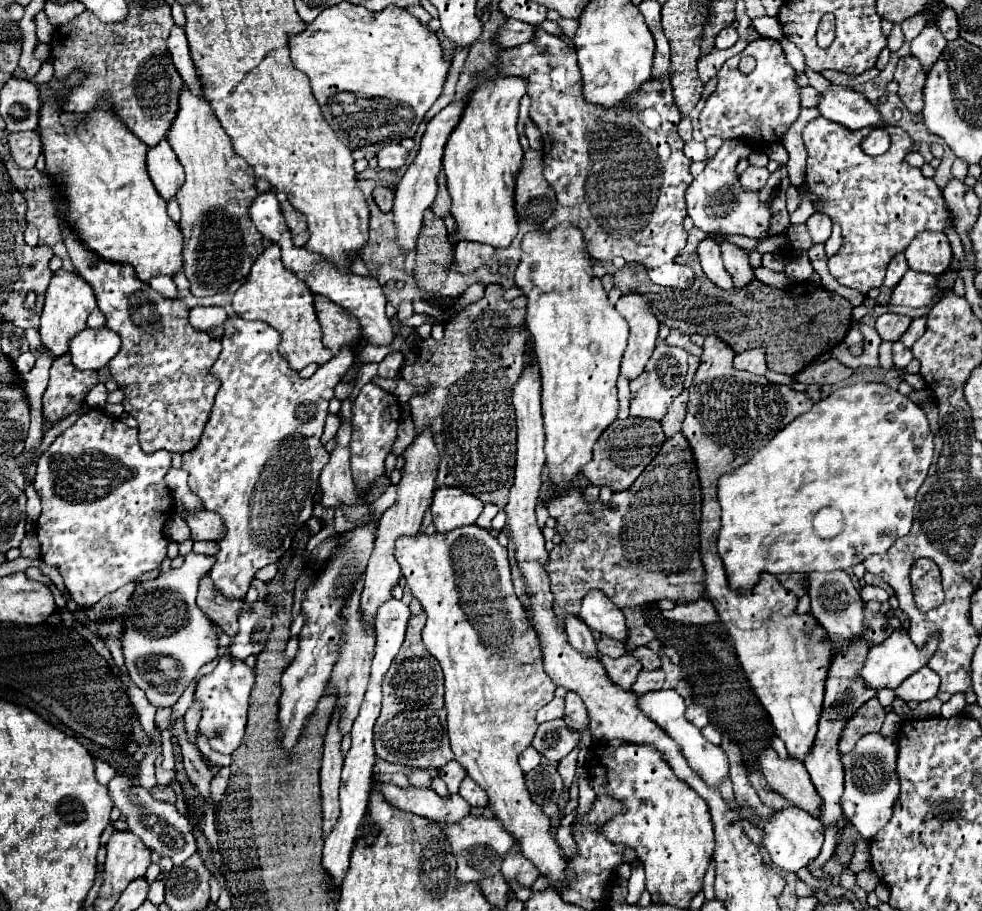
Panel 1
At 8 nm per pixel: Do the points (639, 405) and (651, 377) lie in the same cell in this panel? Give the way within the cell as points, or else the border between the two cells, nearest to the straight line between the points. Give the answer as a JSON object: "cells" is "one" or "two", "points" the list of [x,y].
{"cells":"one","points":[[650,391]]}

